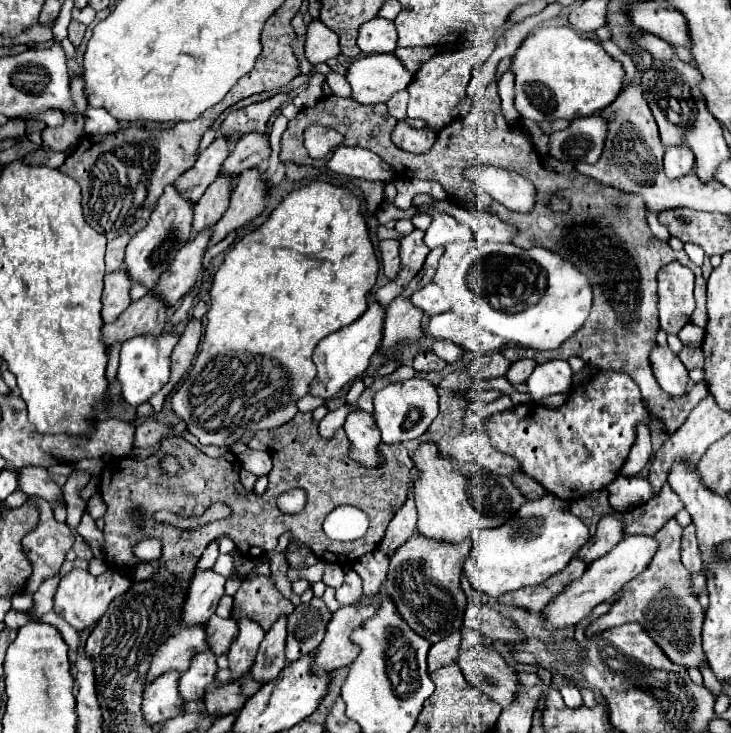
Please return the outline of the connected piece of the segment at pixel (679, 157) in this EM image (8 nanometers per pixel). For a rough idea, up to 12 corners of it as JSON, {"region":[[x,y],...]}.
{"region":[[668,147],[664,171],[668,177],[688,175],[694,155],[688,147]]}

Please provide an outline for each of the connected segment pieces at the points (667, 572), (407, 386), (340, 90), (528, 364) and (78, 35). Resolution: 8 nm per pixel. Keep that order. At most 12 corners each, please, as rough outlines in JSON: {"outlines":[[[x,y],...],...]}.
{"outlines":[[[670,519],[628,595],[586,637],[634,621],[672,663],[700,669],[704,609]],[[426,379],[376,391],[384,443],[418,439],[438,415]],[[330,71],[326,85],[338,97],[350,97],[344,75]],[[520,359],[510,365],[506,379],[512,385],[526,383],[536,361]],[[70,21],[68,39],[80,47],[86,31],[84,23]]]}

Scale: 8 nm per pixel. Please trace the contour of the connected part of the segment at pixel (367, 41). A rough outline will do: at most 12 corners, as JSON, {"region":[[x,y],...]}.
{"region":[[376,17],[360,27],[362,53],[392,53],[398,33]]}

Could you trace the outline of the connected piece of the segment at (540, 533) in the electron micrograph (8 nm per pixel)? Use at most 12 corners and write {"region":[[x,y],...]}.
{"region":[[546,493],[476,531],[462,571],[500,597],[560,573],[588,527]]}

